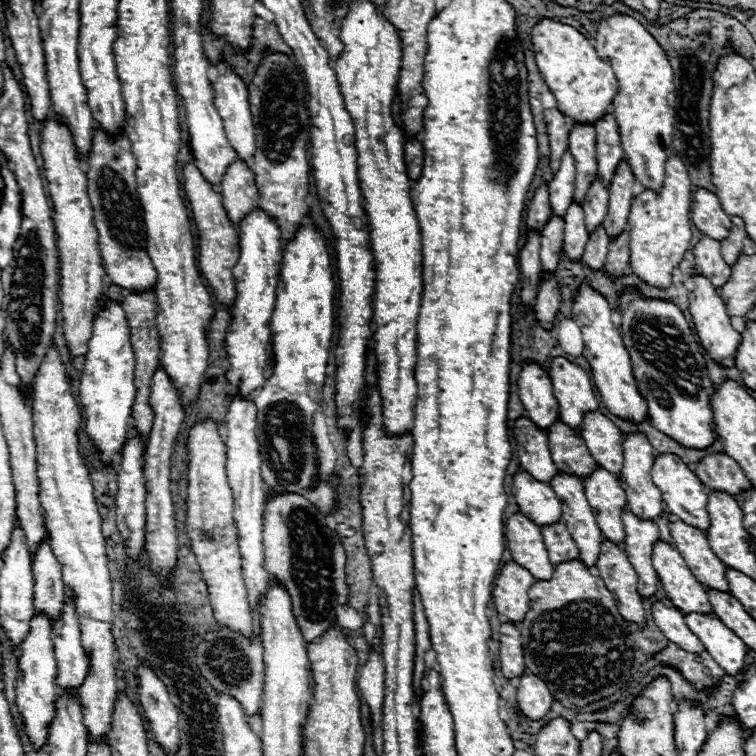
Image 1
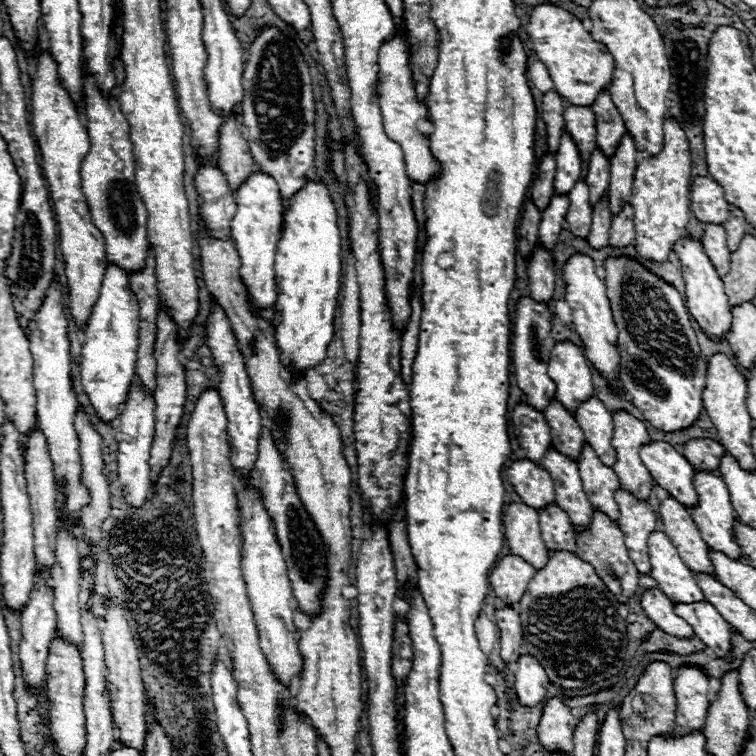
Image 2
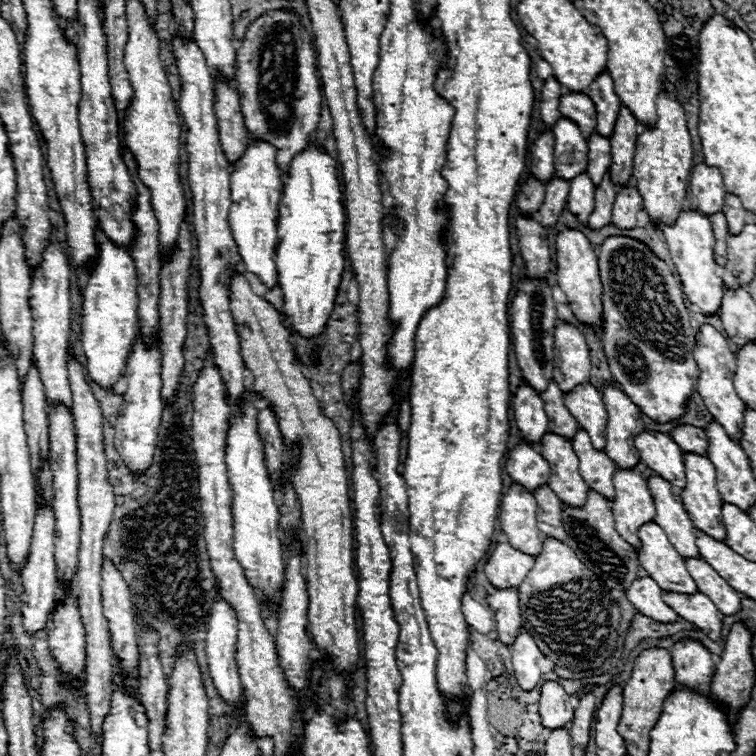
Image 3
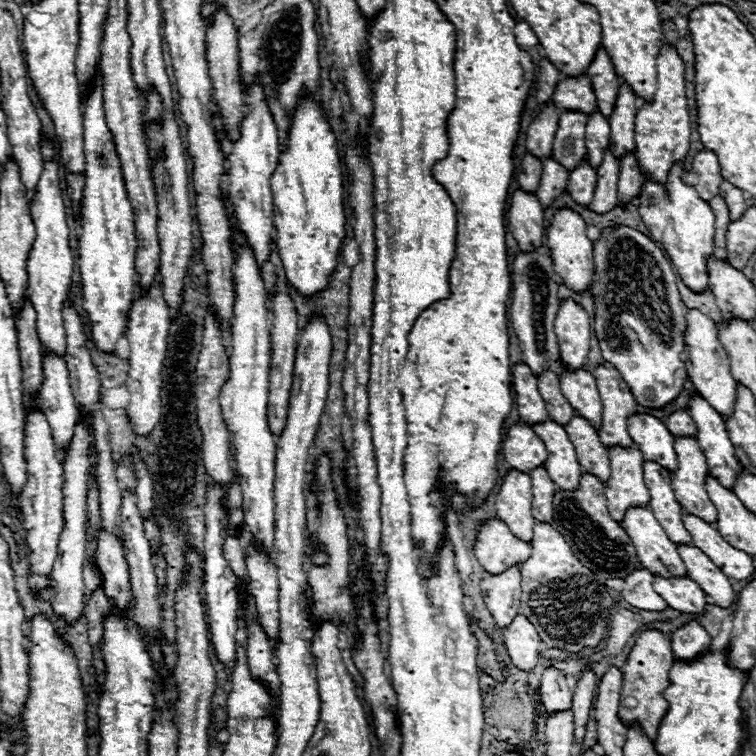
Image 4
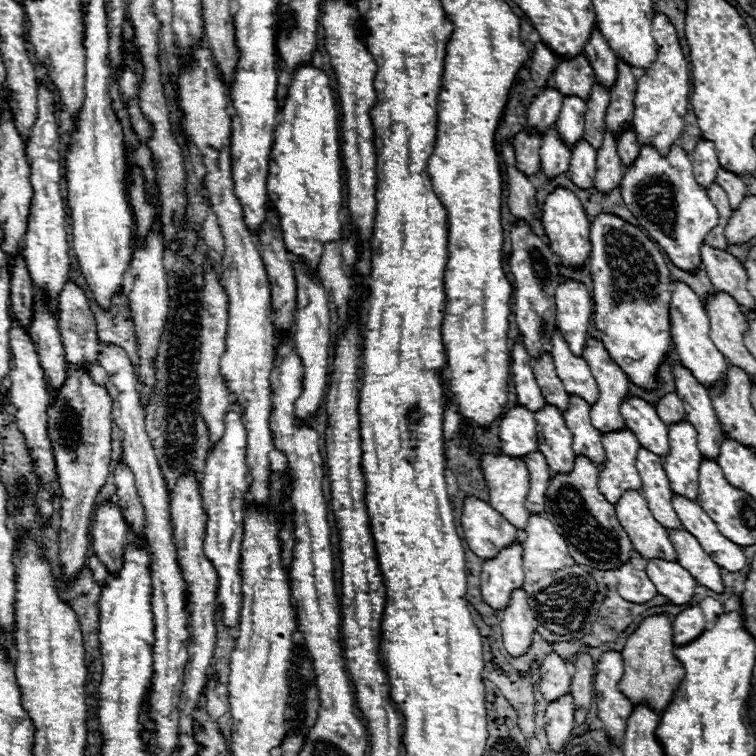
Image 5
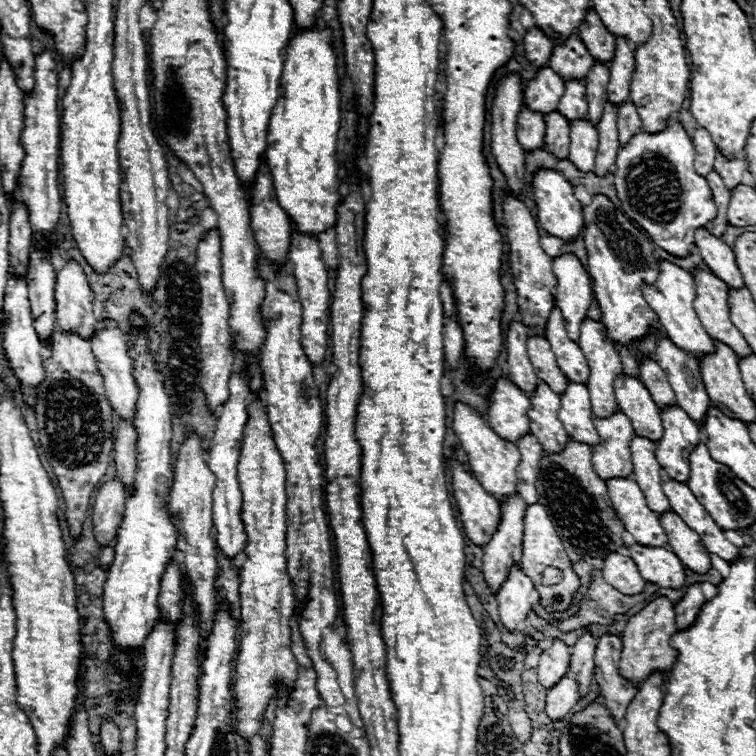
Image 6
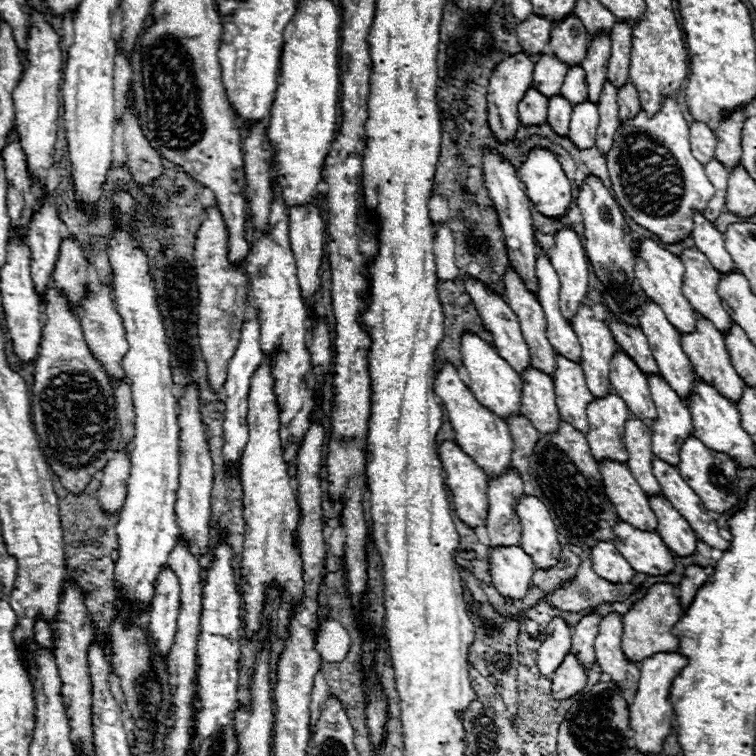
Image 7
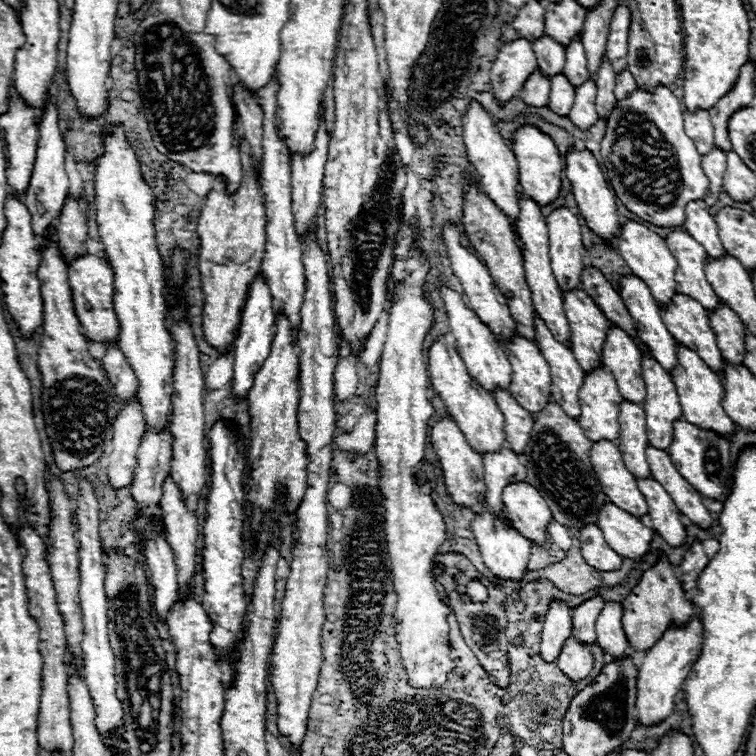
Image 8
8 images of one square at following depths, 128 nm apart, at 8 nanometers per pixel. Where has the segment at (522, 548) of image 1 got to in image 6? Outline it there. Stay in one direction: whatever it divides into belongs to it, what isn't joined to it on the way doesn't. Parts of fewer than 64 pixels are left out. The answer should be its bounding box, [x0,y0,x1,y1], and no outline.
[452,402,520,500]

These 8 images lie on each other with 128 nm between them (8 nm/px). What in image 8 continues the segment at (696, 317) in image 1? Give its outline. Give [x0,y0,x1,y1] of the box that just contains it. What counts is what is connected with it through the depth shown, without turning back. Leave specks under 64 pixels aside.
[600,84,710,226]

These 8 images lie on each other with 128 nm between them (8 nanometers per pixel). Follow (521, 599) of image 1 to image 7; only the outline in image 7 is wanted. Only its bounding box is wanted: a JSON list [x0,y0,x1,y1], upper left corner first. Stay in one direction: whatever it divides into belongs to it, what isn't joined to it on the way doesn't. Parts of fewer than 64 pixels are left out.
[438,440,488,528]

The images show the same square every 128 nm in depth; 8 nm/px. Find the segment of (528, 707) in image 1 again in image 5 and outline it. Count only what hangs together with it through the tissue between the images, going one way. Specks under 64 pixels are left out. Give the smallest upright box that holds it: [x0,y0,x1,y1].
[500,588,538,656]

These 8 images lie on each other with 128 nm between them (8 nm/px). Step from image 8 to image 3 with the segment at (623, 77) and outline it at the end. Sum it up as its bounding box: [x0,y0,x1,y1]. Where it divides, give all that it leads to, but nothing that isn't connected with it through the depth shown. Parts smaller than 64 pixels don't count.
[612,186,642,228]

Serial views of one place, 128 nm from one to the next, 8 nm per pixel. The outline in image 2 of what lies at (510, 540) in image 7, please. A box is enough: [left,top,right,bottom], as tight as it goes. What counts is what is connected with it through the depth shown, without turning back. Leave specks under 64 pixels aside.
[494,606,522,662]

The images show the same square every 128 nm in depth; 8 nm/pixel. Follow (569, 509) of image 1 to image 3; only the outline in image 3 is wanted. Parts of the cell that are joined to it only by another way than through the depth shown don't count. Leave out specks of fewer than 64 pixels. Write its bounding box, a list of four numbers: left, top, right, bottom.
[536,432,588,506]

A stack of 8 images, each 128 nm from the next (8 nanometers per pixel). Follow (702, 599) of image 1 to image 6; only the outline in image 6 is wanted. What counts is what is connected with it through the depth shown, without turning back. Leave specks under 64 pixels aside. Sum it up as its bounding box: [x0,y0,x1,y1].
[606,478,668,548]

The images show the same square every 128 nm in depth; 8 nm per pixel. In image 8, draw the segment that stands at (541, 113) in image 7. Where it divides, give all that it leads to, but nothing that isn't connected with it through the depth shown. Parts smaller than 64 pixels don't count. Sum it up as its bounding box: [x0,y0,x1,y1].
[518,68,550,106]

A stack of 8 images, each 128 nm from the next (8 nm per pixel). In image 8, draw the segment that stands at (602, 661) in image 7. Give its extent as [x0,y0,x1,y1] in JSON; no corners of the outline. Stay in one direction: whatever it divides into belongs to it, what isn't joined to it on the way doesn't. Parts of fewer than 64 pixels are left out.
[596,602,630,658]

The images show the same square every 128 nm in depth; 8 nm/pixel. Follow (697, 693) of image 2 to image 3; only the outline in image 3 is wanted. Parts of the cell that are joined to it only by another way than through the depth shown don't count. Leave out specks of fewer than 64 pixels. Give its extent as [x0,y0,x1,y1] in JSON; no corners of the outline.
[670,638,714,694]

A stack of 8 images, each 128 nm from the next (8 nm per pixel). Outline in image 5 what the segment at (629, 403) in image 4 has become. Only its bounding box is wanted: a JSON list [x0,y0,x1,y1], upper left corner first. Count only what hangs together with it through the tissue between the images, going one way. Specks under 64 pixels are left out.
[582,336,628,432]

